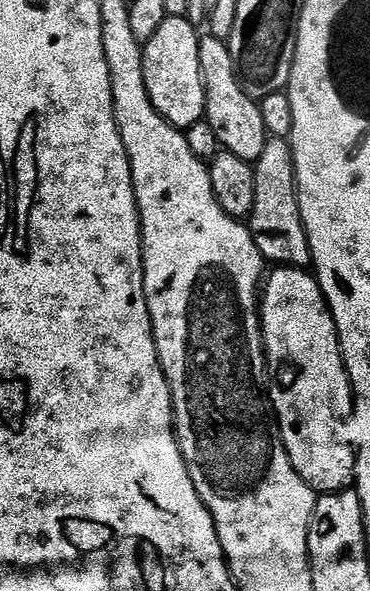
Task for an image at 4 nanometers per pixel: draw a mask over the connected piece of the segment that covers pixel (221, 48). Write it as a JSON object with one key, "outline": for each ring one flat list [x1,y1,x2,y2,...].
{"outline":[[207,33,199,40,199,56,201,57,203,84,207,90,205,121,212,127,218,146,222,150,241,157,249,164,254,164,255,160,261,157,261,149,265,149,269,132,267,132,267,123,263,120,262,109,255,104,258,102,248,94,242,82,231,73,215,75,215,59,230,60,230,46,224,40,215,39]]}

